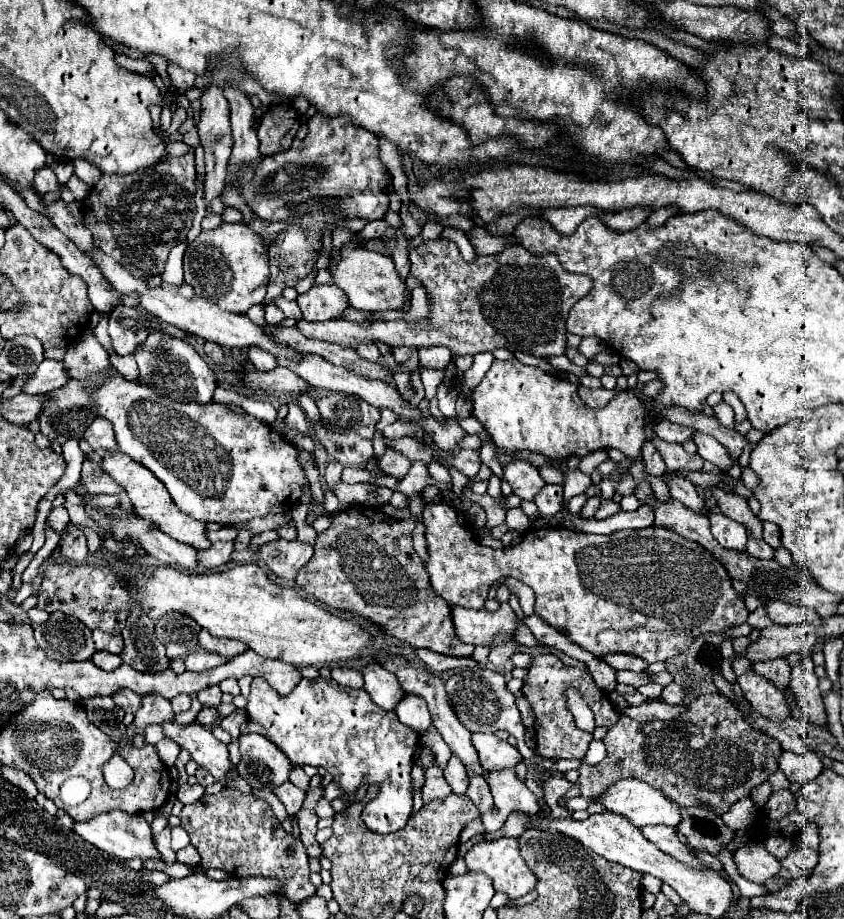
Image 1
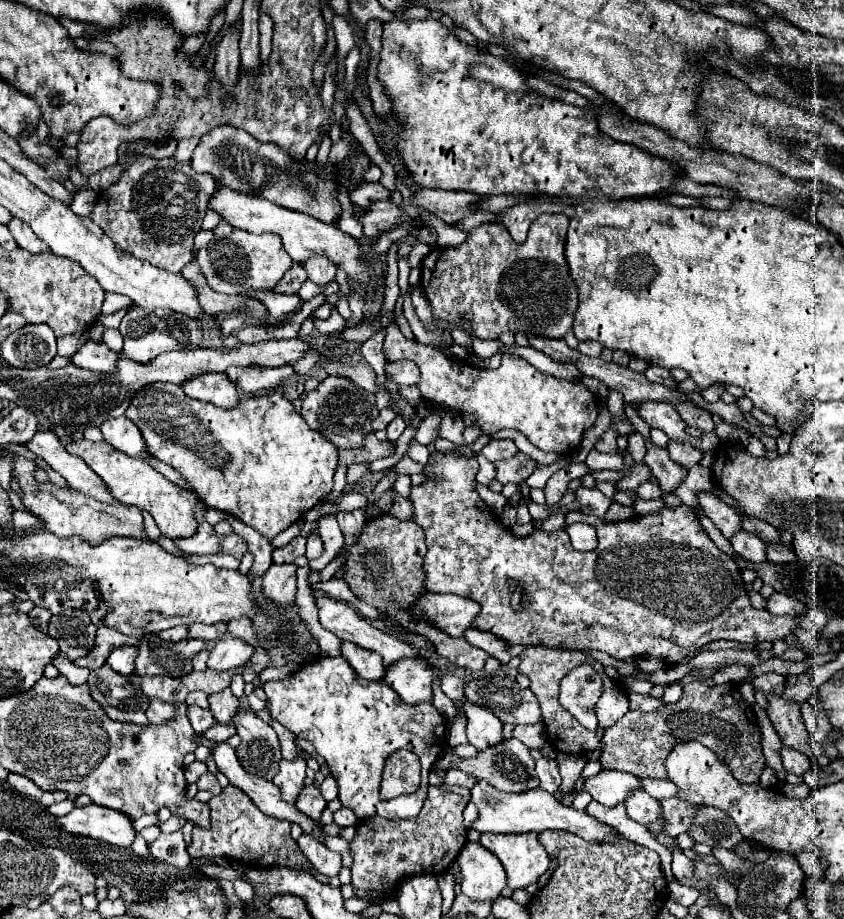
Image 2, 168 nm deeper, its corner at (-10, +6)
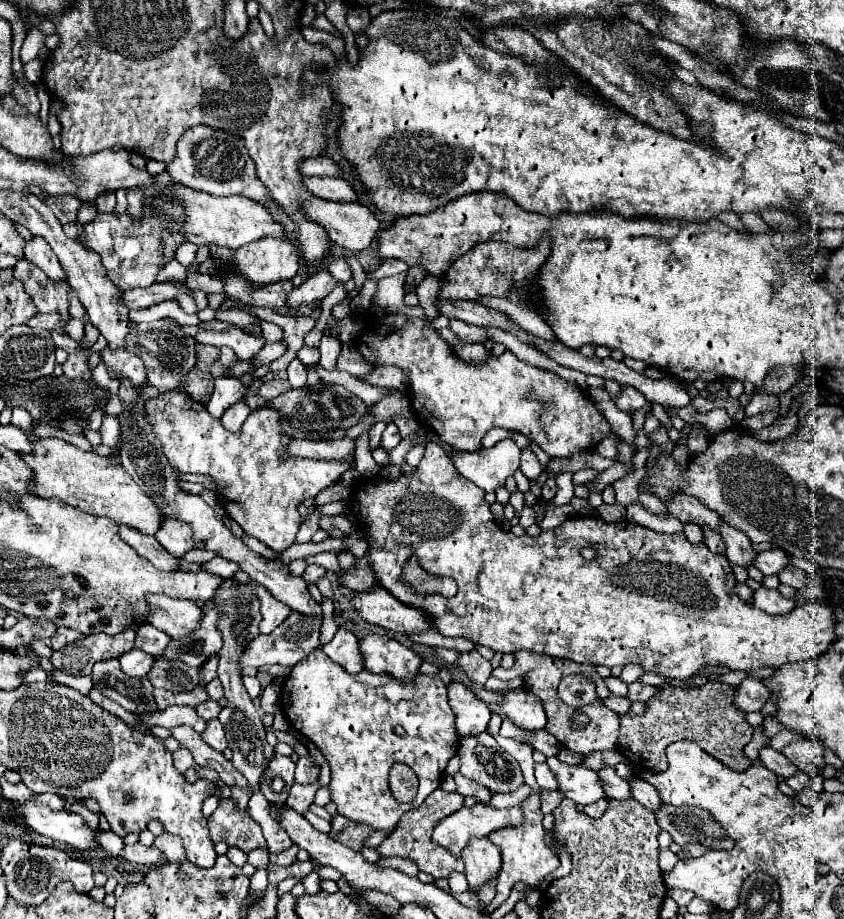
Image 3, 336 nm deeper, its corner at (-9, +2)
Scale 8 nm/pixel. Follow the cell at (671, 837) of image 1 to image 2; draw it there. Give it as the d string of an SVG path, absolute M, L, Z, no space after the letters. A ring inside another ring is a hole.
M635 791L635 795L627 799L625 807L627 815L645 827L651 827L651 823L661 821L661 803L649 797L645 791Z

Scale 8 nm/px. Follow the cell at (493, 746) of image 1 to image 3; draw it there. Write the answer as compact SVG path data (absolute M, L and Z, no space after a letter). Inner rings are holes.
M452 679L448 685L448 703L456 717L456 731L460 737L478 735L486 731L490 721L488 705L464 683Z

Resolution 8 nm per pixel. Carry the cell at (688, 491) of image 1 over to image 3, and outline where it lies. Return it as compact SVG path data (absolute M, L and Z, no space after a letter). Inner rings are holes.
M722 523L722 539L728 547L726 551L726 557L730 563L736 563L736 565L742 565L742 567L752 567L754 565L754 559L756 559L756 551L752 549L752 543L750 539L738 531L738 529L730 529L726 523Z

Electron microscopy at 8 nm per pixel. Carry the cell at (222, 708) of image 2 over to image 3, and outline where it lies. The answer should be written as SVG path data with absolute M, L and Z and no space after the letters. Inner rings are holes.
M218 719L208 721L208 725L206 725L206 729L204 729L204 733L202 733L200 737L202 737L204 743L208 743L212 749L216 749L216 751L220 751L220 753L228 747L226 735L224 735L224 731L222 731L222 723L220 723Z

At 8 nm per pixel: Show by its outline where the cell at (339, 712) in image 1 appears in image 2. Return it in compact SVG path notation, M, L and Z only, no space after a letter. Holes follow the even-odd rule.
M321 657L307 661L287 679L267 681L263 689L267 693L267 711L271 713L271 717L279 721L283 727L287 727L291 733L295 733L299 739L309 741L315 747L315 751L327 761L331 775L339 785L339 799L343 807L351 809L359 819L367 819L369 815L379 815L385 819L415 819L419 815L429 789L427 781L429 771L437 761L441 749L445 747L445 723L431 703L421 703L419 707L407 707L407 703L403 703L399 695L395 695L395 691L391 691L391 687L387 687L385 683L365 681L359 675L355 675L353 667L343 657L339 659ZM397 749L407 749L419 755L421 785L411 795L401 795L389 801L381 801L379 799L381 771L387 757L393 755Z

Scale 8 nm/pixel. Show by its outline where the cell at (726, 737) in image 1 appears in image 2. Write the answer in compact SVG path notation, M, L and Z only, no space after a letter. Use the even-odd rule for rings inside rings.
M691 681L683 685L683 697L677 703L665 703L659 711L627 711L603 735L603 769L629 771L641 779L667 779L665 759L679 743L697 741L711 749L731 769L739 783L757 783L767 761L761 747L761 729L755 725L751 705L739 695L735 683L707 685Z

